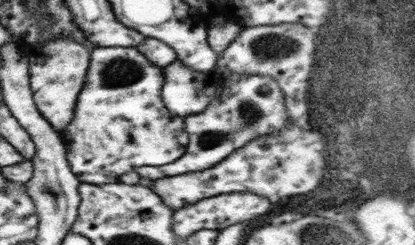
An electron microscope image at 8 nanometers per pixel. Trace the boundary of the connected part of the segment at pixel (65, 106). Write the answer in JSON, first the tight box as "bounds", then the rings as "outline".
{"bounds":[22,35,91,135],"outline":[[[44,35],[41,40],[45,43],[43,47],[22,44],[29,58],[30,89],[43,118],[63,135],[66,126],[72,121],[79,93],[85,83],[91,50],[66,36],[56,36],[48,40]]]}

